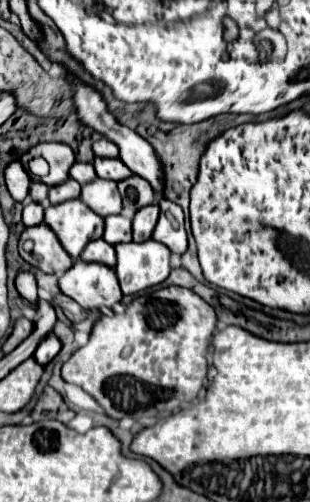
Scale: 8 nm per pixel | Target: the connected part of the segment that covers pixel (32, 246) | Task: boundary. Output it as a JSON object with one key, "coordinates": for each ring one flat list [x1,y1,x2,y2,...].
{"coordinates":[[46,223,24,229,20,237,20,255,44,273,60,273,72,267,72,257,62,249,62,243]]}

